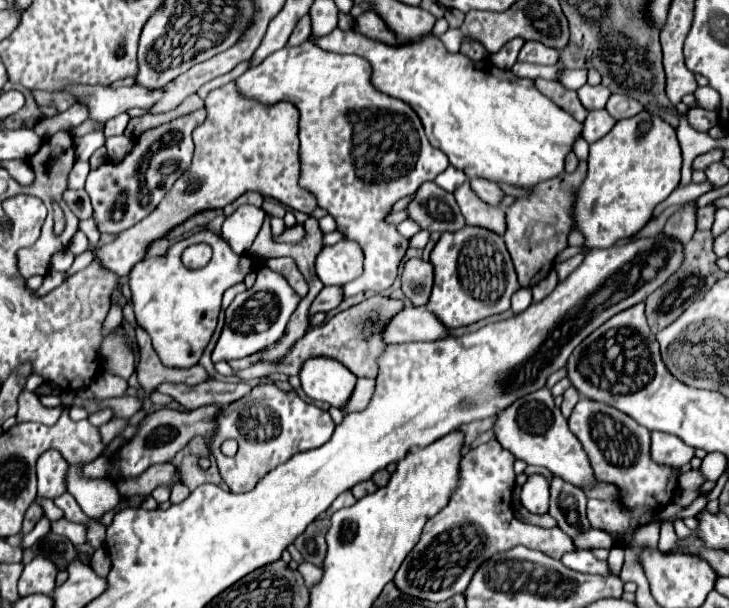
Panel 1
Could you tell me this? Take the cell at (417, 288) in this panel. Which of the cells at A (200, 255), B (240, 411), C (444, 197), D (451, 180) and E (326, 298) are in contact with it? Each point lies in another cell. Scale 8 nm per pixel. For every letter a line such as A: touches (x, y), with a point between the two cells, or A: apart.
A: apart
B: apart
C: apart
D: apart
E: apart

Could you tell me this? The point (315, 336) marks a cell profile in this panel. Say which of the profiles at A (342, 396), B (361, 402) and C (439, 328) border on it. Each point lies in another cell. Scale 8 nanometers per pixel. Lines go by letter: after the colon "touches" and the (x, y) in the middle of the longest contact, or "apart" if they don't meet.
A: touches (332, 359)
B: touches (367, 377)
C: touches (388, 324)

